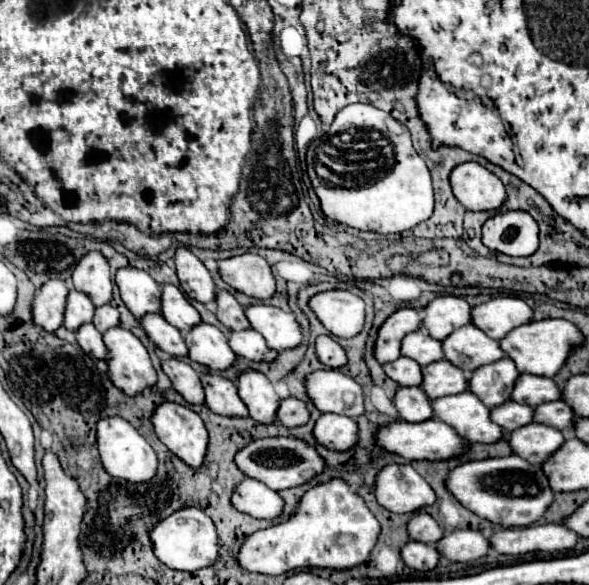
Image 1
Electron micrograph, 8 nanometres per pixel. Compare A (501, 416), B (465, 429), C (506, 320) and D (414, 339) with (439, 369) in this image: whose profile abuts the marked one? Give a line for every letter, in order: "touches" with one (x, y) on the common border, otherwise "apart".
A: apart
B: touches (449, 394)
C: apart
D: touches (432, 362)

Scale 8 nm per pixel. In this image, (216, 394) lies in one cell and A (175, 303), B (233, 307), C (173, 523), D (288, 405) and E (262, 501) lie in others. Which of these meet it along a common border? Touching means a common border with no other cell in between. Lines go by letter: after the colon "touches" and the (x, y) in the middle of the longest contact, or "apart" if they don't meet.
A: apart
B: apart
C: apart
D: apart
E: apart

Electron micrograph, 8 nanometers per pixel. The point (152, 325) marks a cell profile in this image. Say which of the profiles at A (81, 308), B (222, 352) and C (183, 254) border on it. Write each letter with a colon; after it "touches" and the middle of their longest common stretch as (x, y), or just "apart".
A: apart
B: touches (184, 343)
C: apart

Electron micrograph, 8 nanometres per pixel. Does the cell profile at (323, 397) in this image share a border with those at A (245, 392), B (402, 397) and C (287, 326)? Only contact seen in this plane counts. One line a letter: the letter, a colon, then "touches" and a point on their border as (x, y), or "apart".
A: apart
B: apart
C: apart

